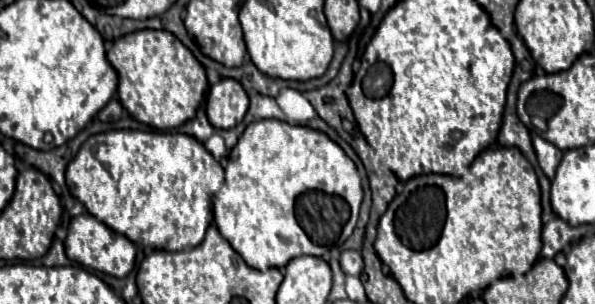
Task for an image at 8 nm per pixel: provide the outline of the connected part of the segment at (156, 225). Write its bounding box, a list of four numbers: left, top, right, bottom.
[67,130,223,252]

